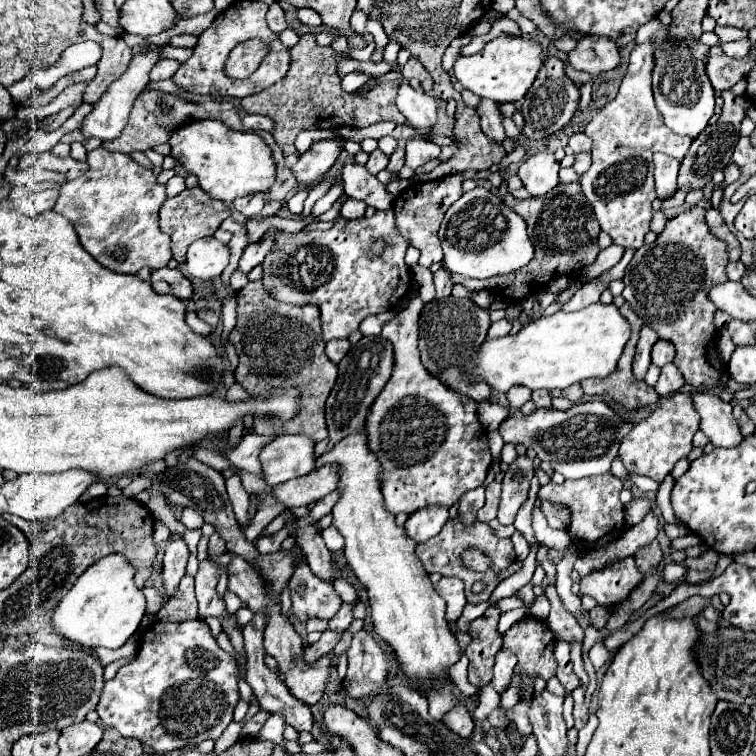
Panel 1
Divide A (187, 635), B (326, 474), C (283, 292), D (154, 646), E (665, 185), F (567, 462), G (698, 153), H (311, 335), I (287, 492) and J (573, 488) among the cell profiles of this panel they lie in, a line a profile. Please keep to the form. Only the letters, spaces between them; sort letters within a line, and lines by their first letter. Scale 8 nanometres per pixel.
A D
B I
C
E
F
G
H
J

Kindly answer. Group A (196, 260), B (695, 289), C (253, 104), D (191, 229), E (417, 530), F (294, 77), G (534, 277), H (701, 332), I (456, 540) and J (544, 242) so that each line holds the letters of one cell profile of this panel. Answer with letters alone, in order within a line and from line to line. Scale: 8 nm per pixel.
A
B H
C F
D
E
G J
I

